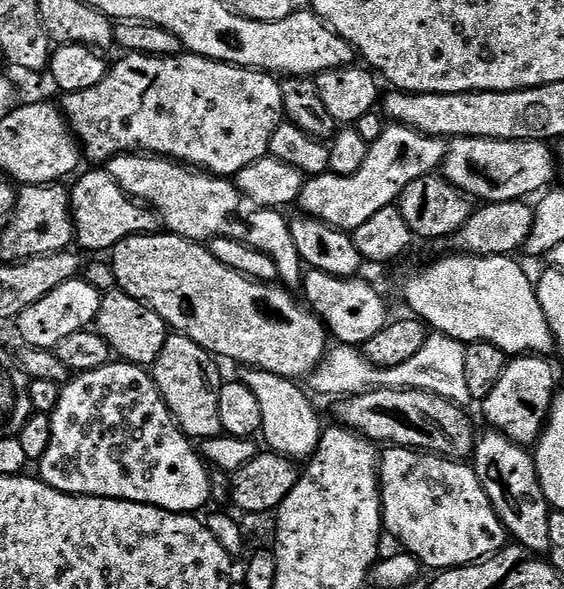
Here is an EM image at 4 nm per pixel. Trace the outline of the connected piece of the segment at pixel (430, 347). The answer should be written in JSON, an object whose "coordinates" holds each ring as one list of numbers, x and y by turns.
{"coordinates":[[432,334,422,346,422,350,418,350,414,358,402,362,402,366,379,368,364,357,359,347,336,344,324,353,324,360,314,369,311,376,307,377,306,384,313,393,316,391,320,396,336,396,335,398,357,396,363,392,372,392,376,388,409,388,429,392,446,398,451,404,464,406,472,400,470,389,466,387,464,349,465,345,454,338]]}

